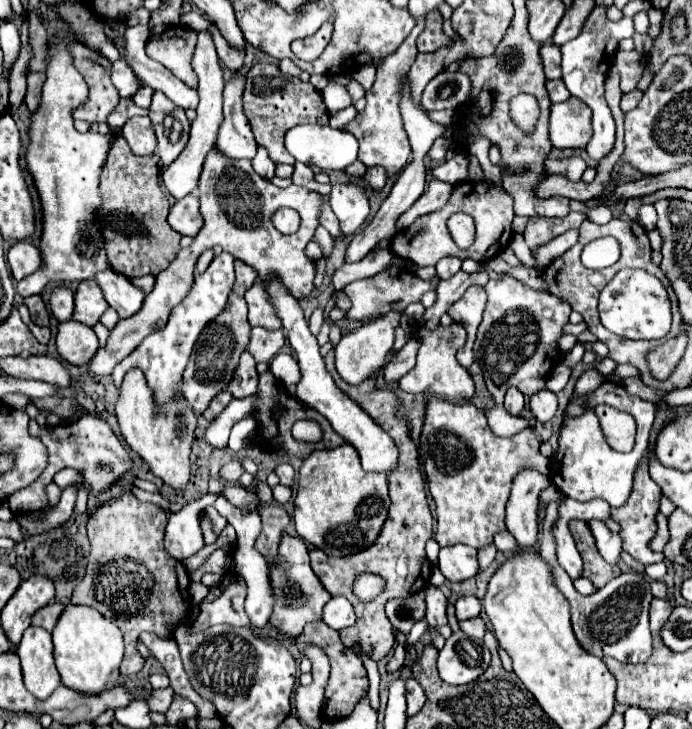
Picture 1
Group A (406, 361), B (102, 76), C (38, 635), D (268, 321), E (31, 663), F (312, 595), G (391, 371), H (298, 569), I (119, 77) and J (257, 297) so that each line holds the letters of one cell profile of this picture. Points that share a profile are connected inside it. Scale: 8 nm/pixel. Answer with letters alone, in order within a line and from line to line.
A G
B
C E
D J
F H
I

